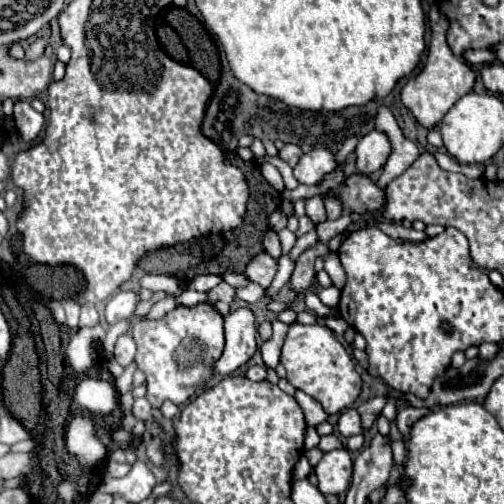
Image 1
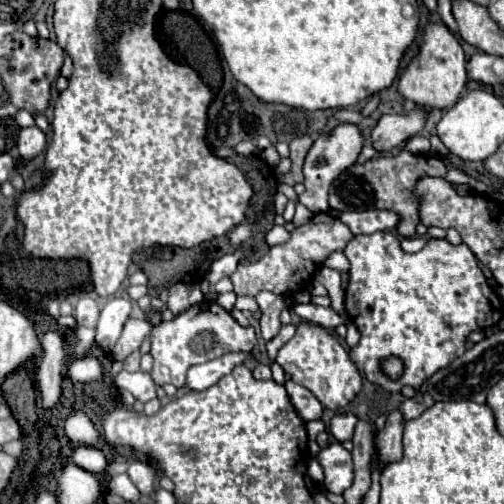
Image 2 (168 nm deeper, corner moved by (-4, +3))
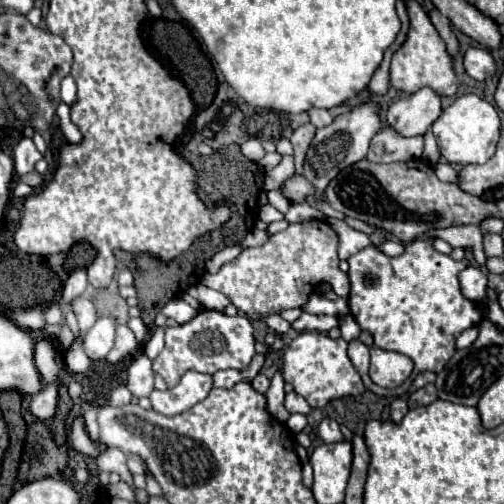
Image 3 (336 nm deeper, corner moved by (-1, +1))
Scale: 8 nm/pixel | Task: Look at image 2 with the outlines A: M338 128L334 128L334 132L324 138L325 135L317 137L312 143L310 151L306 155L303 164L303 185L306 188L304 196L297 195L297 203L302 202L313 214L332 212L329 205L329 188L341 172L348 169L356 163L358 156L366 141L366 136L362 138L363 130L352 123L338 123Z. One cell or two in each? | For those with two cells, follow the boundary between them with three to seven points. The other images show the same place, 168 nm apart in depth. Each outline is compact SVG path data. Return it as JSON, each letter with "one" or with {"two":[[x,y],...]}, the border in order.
{"A":"one"}

